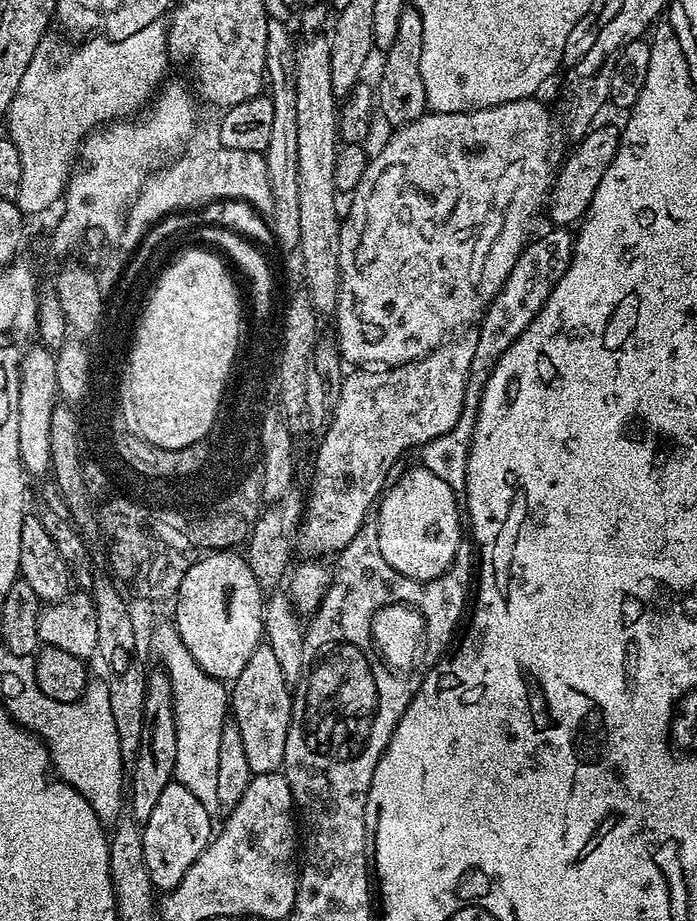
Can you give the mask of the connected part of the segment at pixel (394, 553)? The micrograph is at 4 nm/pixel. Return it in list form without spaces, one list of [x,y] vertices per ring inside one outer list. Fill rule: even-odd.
[[[416,464],[387,487],[379,499],[377,512],[378,548],[394,570],[422,582],[446,573],[456,556],[464,526],[458,518],[452,490],[439,477]]]

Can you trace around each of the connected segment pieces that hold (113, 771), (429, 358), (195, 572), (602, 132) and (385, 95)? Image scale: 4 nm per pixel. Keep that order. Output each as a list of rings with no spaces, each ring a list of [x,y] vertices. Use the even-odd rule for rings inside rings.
[[[89,683],[81,700],[63,704],[51,701],[49,712],[44,712],[36,720],[35,707],[24,708],[18,717],[19,723],[29,732],[36,733],[48,747],[48,758],[55,775],[71,788],[80,788],[87,776],[97,772],[100,776],[112,775],[114,779],[125,779],[126,763],[120,753],[119,738],[115,730],[114,717],[110,710],[110,694],[107,683]]]
[[[467,329],[460,338],[449,339],[439,347],[410,363],[385,368],[358,368],[343,377],[337,389],[336,406],[321,435],[322,442],[316,452],[314,476],[310,498],[298,526],[297,547],[310,555],[320,558],[322,554],[336,554],[346,547],[351,538],[369,517],[370,511],[383,493],[392,466],[410,448],[417,449],[428,441],[448,433],[455,426],[463,408],[465,386],[468,383],[470,364],[477,350],[479,329]]]
[[[239,551],[203,559],[186,572],[174,597],[174,627],[201,670],[221,682],[236,681],[250,662],[250,654],[264,640],[265,599],[251,566]]]
[[[612,124],[605,128],[593,127],[582,137],[579,137],[576,149],[563,157],[552,184],[553,206],[550,220],[556,226],[572,226],[584,219],[586,210],[594,198],[594,190],[598,190],[598,182],[602,182],[602,174],[614,162],[614,154],[618,154],[621,129]]]
[[[414,6],[402,10],[402,22],[398,22],[398,38],[394,46],[383,53],[384,69],[380,72],[378,88],[378,112],[392,123],[392,126],[409,124],[424,115],[428,108],[426,86],[422,86],[422,18]]]

